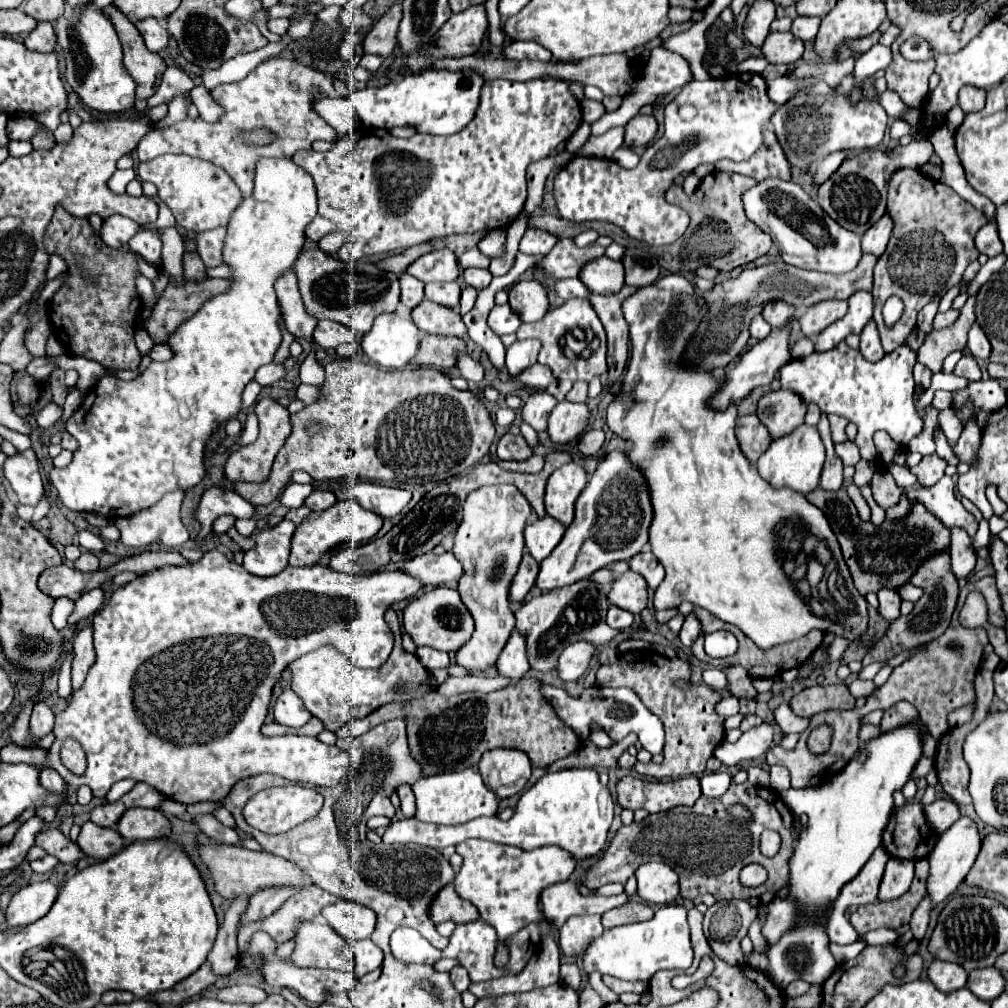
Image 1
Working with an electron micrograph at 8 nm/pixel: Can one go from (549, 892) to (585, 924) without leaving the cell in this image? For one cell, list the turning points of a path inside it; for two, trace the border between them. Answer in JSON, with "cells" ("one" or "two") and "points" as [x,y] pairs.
{"cells":"two","points":[[559,931],[562,928],[562,925],[564,925],[564,923],[570,917],[587,914],[596,914],[601,916]]}

